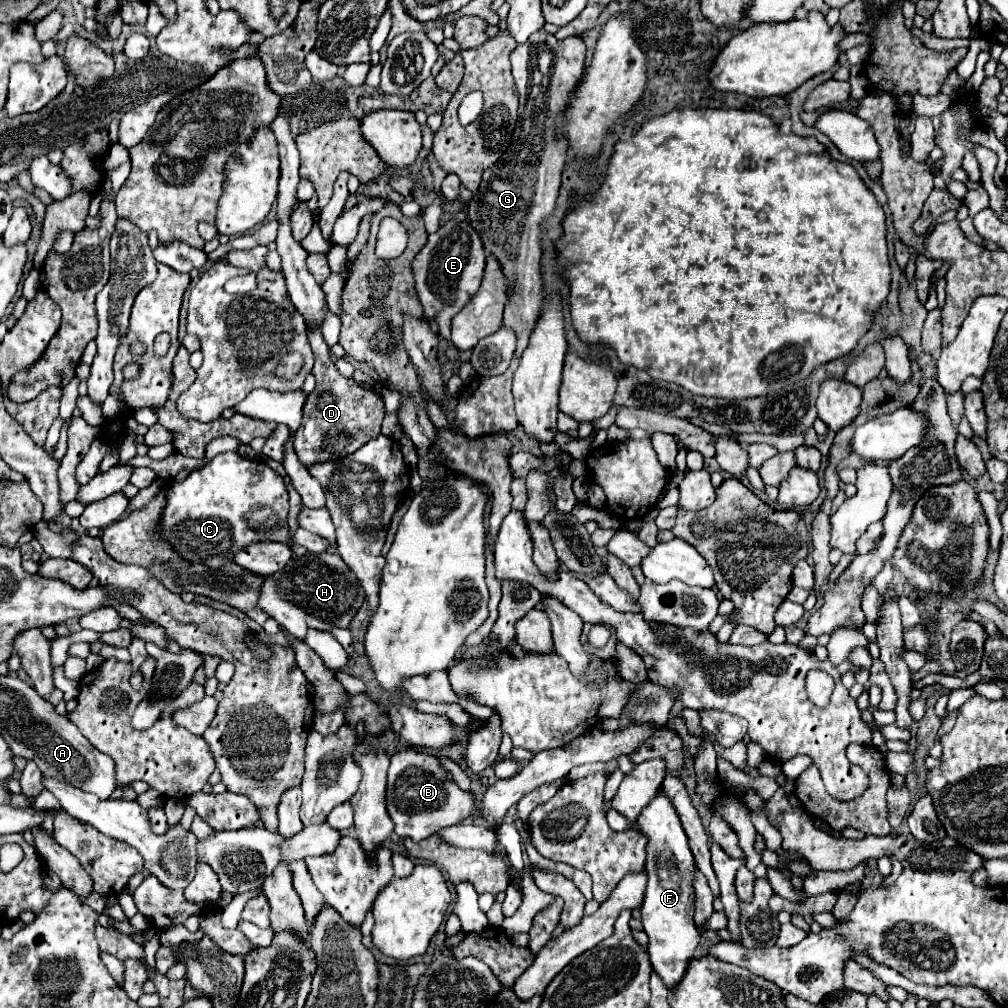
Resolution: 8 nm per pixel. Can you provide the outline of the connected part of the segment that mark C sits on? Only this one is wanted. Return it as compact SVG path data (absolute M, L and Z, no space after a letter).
M224 452L212 458L212 462L188 475L184 482L171 480L166 489L166 510L162 512L160 522L160 534L190 562L196 564L208 564L210 568L222 568L228 560L234 558L234 554L260 540L274 540L274 542L288 542L294 538L296 544L304 546L310 552L324 552L328 548L328 540L322 540L316 534L310 534L308 530L298 528L294 534L288 530L288 490L284 484L284 478L272 470L266 462L254 462L238 452Z

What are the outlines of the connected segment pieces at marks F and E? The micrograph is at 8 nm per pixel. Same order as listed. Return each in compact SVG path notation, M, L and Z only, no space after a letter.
M658 792L656 800L644 808L640 814L638 824L642 826L642 834L648 836L648 858L646 858L646 872L648 872L648 886L646 898L640 908L644 932L648 934L648 954L650 962L656 972L660 972L666 988L670 990L680 982L688 968L688 960L692 960L694 950L700 942L700 932L692 920L694 914L694 874L696 862L688 848L688 838L680 828L680 820L672 802Z
M458 218L448 220L446 224L440 226L438 232L430 234L426 246L418 252L416 260L412 262L412 272L414 272L414 278L416 278L418 298L420 298L420 304L424 306L424 318L436 320L440 324L440 336L442 338L448 340L448 336L450 336L450 320L478 292L480 282L482 282L482 274L484 274L484 266L486 266L486 254L484 254L484 248L482 248L482 240L476 236L476 230L470 228L468 220L458 220Z

